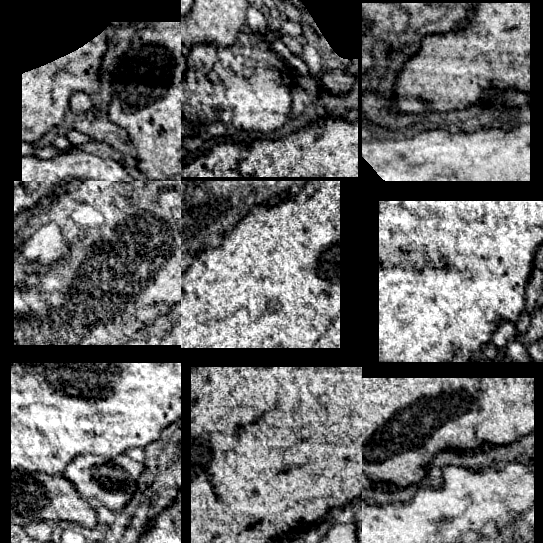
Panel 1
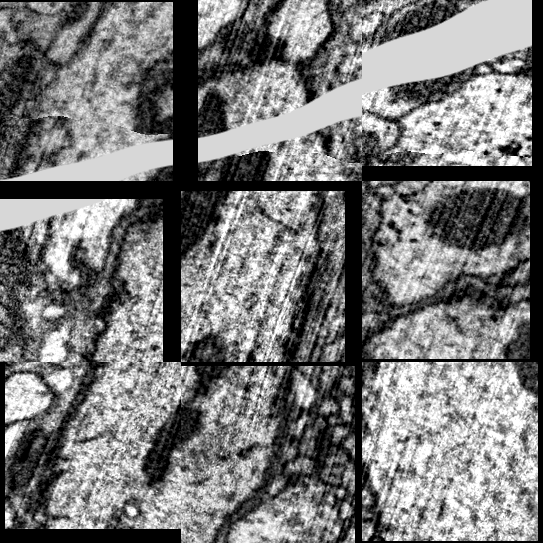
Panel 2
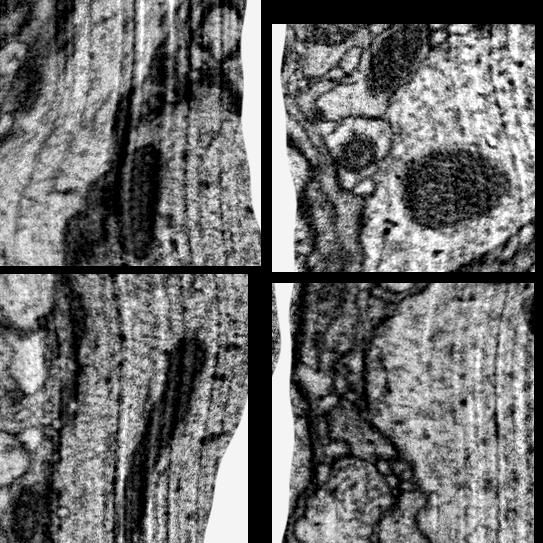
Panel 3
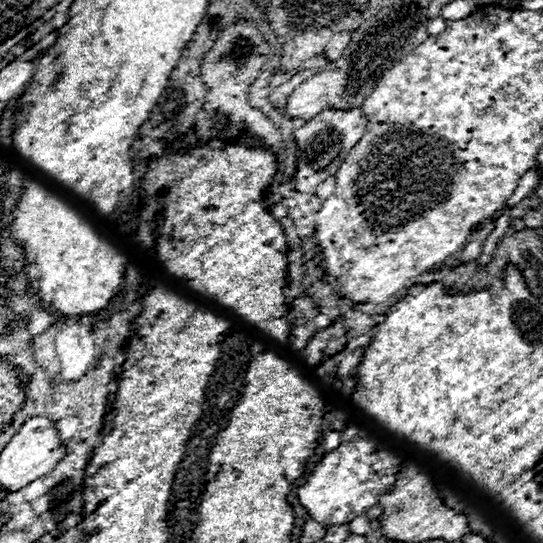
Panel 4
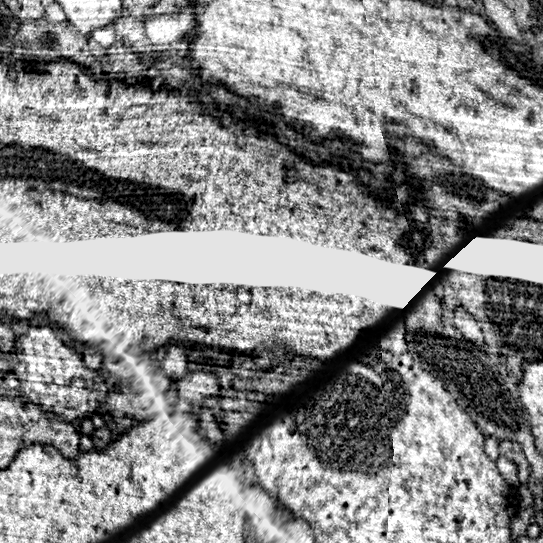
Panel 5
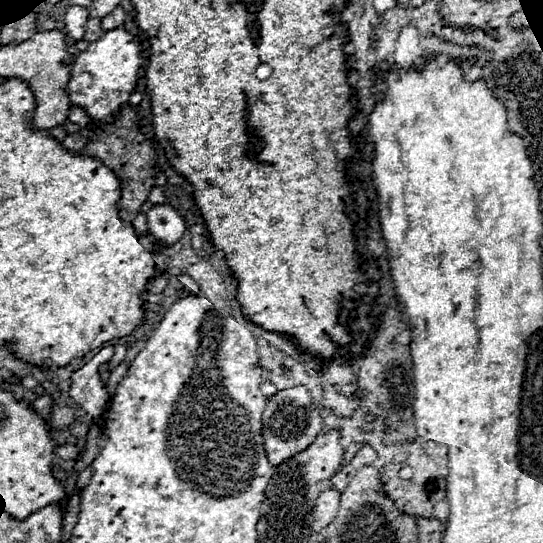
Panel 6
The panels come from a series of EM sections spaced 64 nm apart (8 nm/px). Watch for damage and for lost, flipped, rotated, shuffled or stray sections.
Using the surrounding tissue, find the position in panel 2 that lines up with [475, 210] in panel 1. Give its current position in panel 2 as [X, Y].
[448, 490]

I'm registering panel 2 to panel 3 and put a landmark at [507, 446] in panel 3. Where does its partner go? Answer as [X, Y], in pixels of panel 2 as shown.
[474, 498]

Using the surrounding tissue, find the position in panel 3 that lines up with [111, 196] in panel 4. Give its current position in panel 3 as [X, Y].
[95, 167]

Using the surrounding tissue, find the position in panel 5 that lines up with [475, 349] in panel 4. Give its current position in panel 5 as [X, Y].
[192, 525]

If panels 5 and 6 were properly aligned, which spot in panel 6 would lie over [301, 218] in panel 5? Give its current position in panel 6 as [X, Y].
[312, 260]

